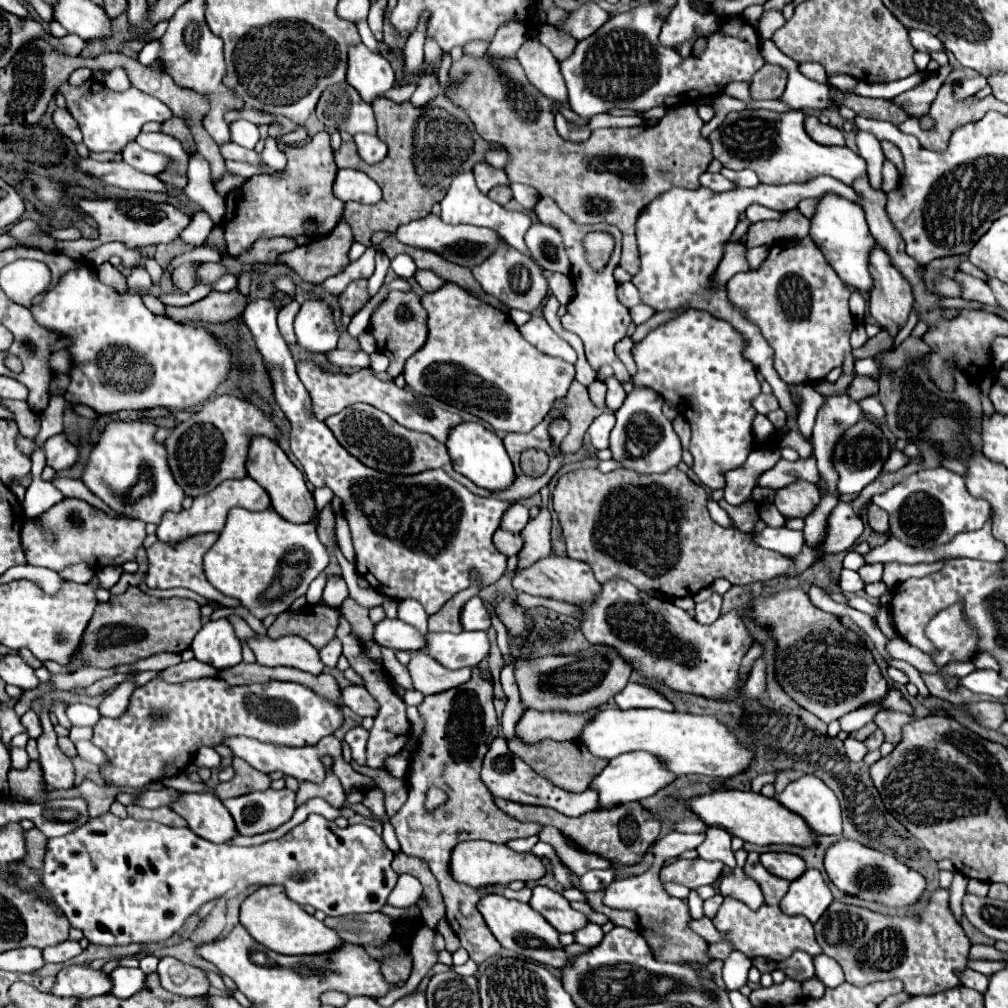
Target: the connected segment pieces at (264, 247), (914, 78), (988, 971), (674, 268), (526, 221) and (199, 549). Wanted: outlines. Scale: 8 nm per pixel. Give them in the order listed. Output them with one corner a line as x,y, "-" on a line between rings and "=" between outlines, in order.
280,236
280,238
258,238
244,254
238,254
236,258
232,258
230,254
224,256
222,264
232,272
232,274
240,274
244,270
244,266
256,264
256,262
266,262
270,260
272,264
276,264
276,256
282,252
288,252
292,248
296,248
296,240
288,238
288,236
=
918,70
916,74
904,78
904,80
898,80
898,82
886,82
886,84
868,84
868,82
858,82
858,86
854,88
854,94
860,94
860,96
870,97
870,98
883,98
887,100
892,100
910,90
910,88
916,88
918,84
922,84
926,78
926,72
=
968,960
968,968
976,970
976,972
982,972
982,974
986,974
986,976
992,976
994,972
998,972
998,970
1004,968
1004,962
1002,962
1002,960
1000,960
1000,962
990,962
990,960
970,962
970,960
=
818,176
806,184
788,184
788,186
760,184
758,188
732,188
722,194
712,194
712,190
704,186
698,190
672,188
670,192
664,192
654,202
650,202
642,210
636,222
636,238
638,238
642,268
632,278
632,284
640,290
642,302
652,306
656,312
678,308
678,306
708,310
712,316
728,320
732,326
736,326
736,330
742,332
748,342
744,356
756,366
758,372
764,374
766,382
772,386
774,396
780,402
780,408
786,412
786,426
776,436
778,446
794,448
800,454
800,458
806,458
812,452
812,446
800,434
796,418
792,418
792,410
796,410
796,404
792,402
788,384
776,374
772,362
772,348
768,346
760,330
752,326
752,322
746,320
736,308
732,308
732,304
726,298
726,288
710,288
710,278
722,258
722,244
730,238
732,230
736,228
740,212
744,212
752,202
784,212
796,208
802,198
822,198
824,194
836,194
850,202
860,202
860,194
856,194
852,186
846,186
830,176
=
464,172
464,174
458,174
450,188
448,188
448,194
444,196
444,200
440,202
442,206
442,212
440,212
440,220
446,222
446,224
472,224
472,226
486,226
486,228
492,228
496,230
500,236
506,238
506,242
510,246
514,246
516,250
520,250
522,254
528,254
528,258
532,258
528,246
524,244
524,234
526,230
530,228
530,218
522,212
510,212
506,210
504,206
492,202
486,194
482,194
478,188
476,188
476,182
474,182
474,176
472,172
=
198,534
198,536
192,536
176,546
168,546
168,544
162,544
162,542
156,542
152,548
148,548
148,562
150,562
150,568
148,568
148,576
146,576
146,584
150,588
176,588
176,586
182,586
182,588
190,588
194,592
198,592
200,596
208,598
208,600
216,600
224,606
230,606
230,608
236,608
240,606
236,602
236,598
228,598
228,596
222,596
206,578
204,574
204,562
202,562
202,554
206,554
208,548
212,548
212,544
218,540
218,534

